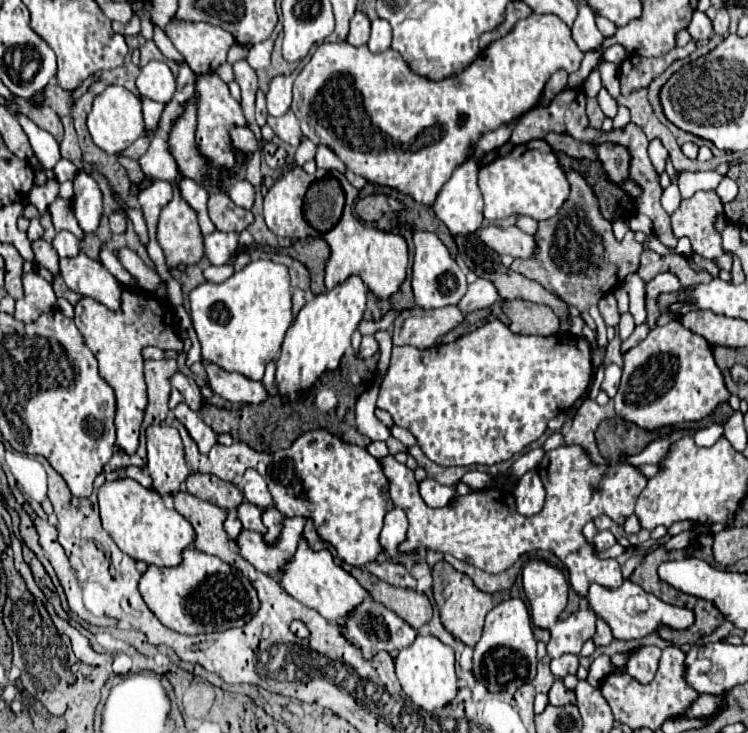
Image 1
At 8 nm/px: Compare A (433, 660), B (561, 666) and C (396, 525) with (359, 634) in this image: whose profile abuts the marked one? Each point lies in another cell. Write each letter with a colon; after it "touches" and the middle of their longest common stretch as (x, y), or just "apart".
A: touches (407, 646)
B: apart
C: apart

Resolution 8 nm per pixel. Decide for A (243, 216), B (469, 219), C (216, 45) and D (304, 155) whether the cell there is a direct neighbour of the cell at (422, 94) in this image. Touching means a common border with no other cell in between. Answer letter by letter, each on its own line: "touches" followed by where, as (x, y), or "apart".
A: apart
B: touches (448, 179)
C: apart
D: touches (311, 141)

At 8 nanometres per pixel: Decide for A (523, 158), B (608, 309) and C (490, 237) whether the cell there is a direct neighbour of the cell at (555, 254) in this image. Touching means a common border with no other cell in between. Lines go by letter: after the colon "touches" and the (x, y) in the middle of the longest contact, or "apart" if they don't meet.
A: touches (563, 202)
B: touches (603, 295)
C: touches (534, 255)

